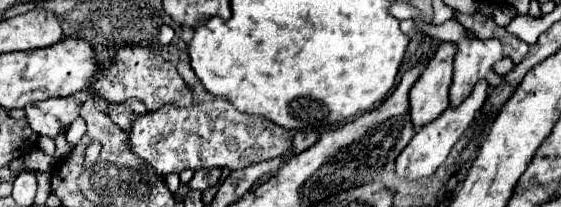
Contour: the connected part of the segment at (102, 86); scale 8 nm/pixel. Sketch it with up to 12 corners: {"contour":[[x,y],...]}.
{"contour":[[127,46],[93,87],[107,103],[131,97],[149,111],[191,107],[177,69]]}

